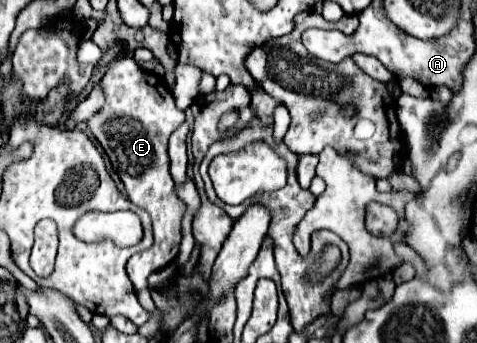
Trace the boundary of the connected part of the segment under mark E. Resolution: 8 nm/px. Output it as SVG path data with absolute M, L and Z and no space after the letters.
M121 57L109 63L101 83L105 105L93 119L87 121L87 125L109 155L113 169L127 189L129 201L145 209L153 223L153 245L127 261L127 275L139 291L147 287L147 277L151 273L175 261L179 253L185 203L177 197L175 183L169 175L167 143L175 127L183 123L185 113L175 107L175 99L165 79L153 71L139 69L131 57Z

